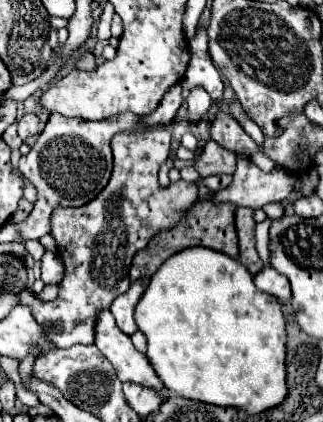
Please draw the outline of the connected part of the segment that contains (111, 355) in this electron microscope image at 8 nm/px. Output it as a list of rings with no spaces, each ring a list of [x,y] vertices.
[[[103,310],[99,314],[95,328],[95,346],[113,364],[121,382],[135,382],[155,390],[163,400],[169,398],[167,388],[155,374],[153,366],[147,362],[147,356],[135,350],[131,338],[117,328],[115,318],[109,310]]]

